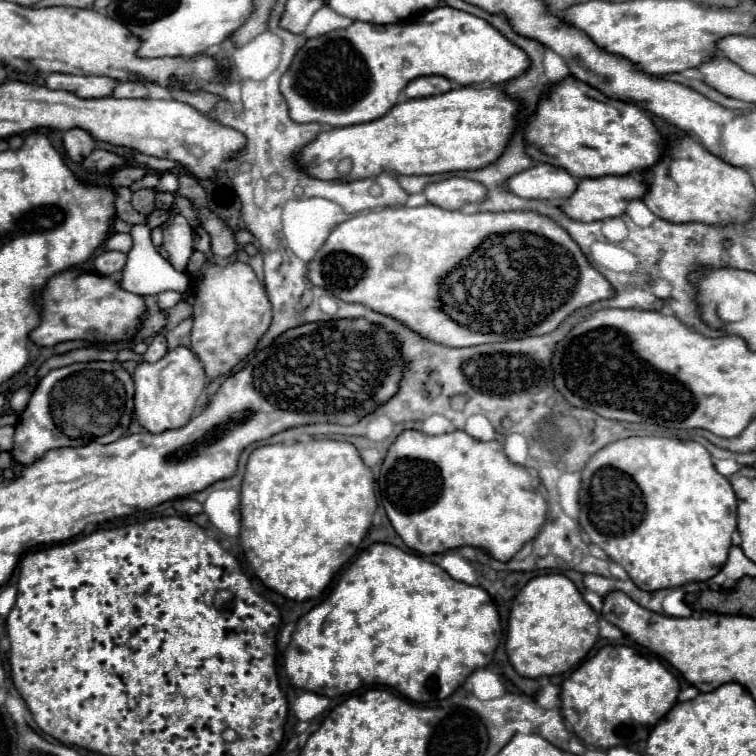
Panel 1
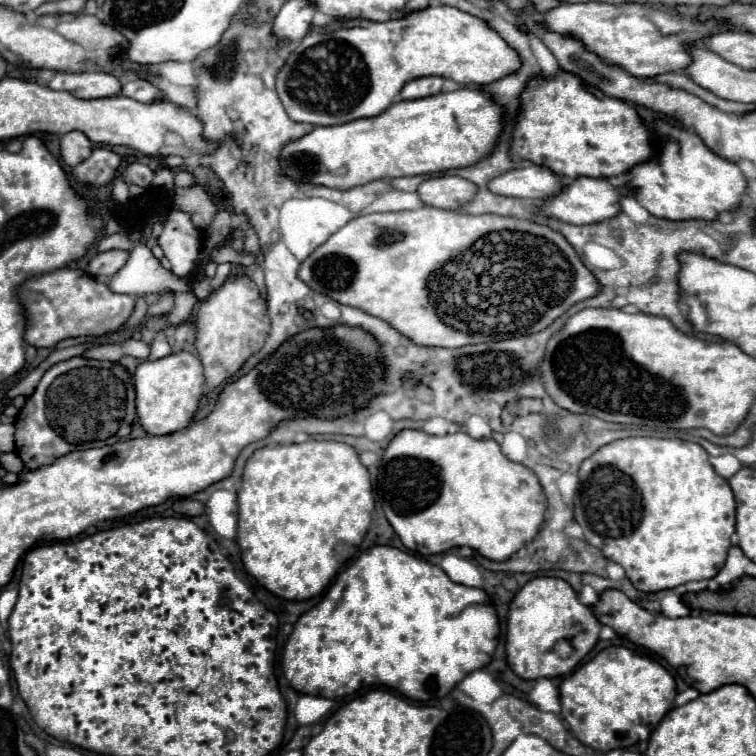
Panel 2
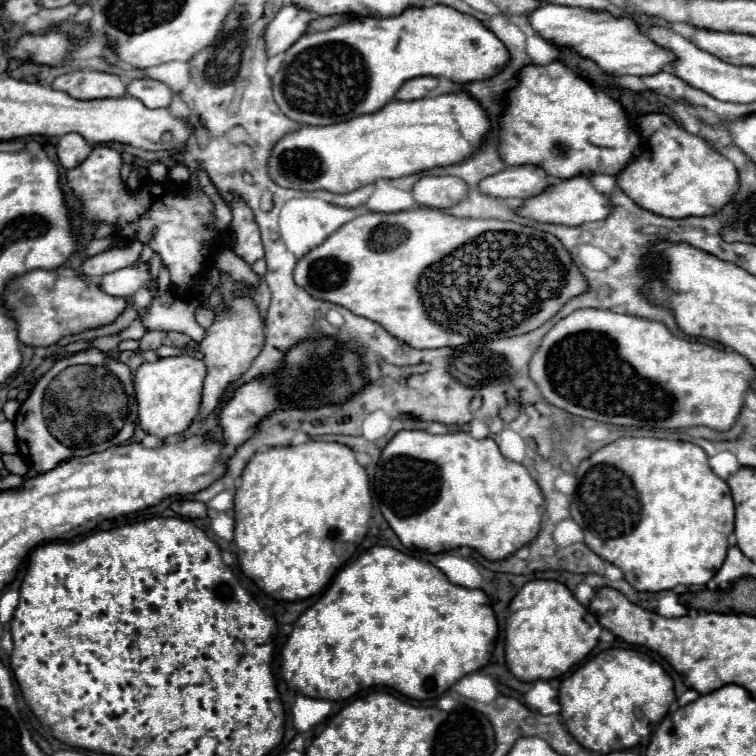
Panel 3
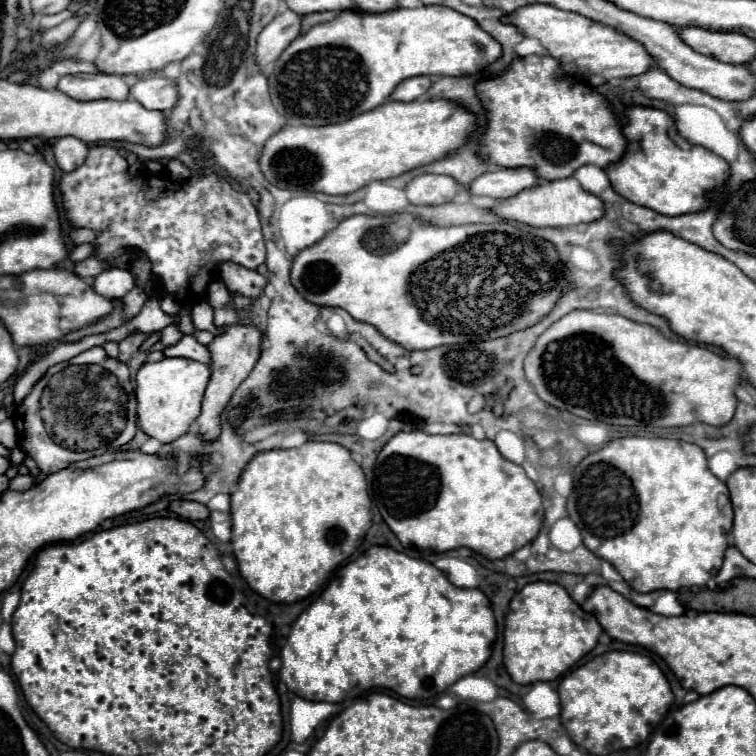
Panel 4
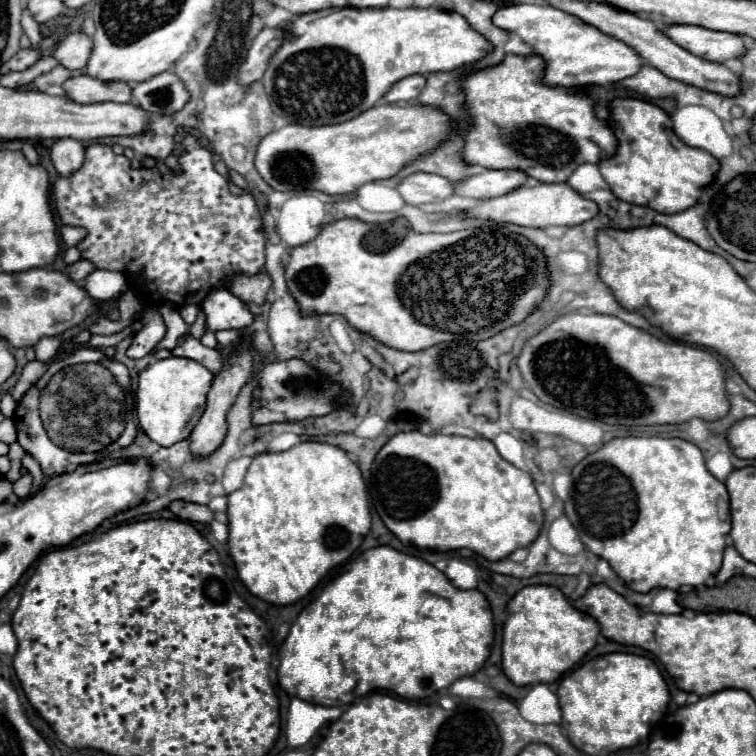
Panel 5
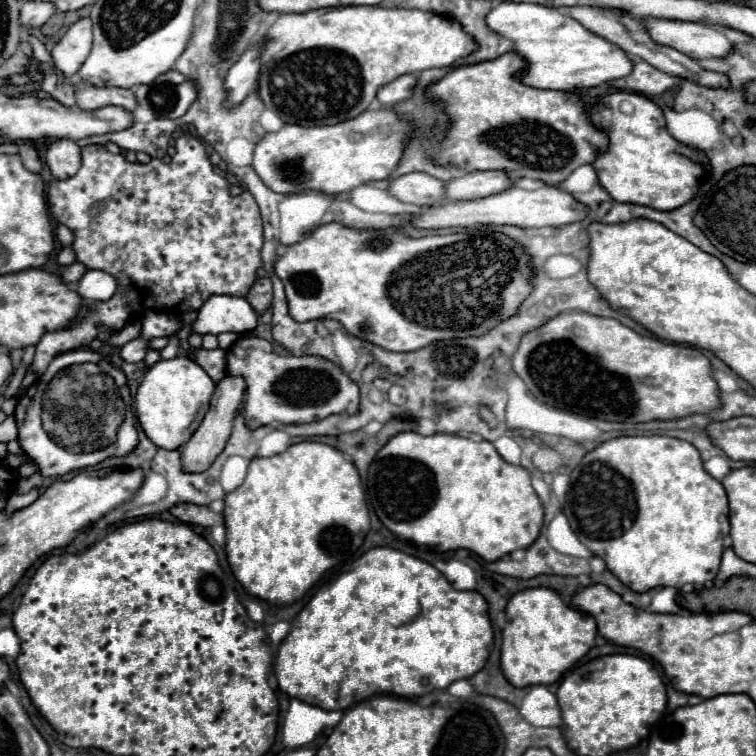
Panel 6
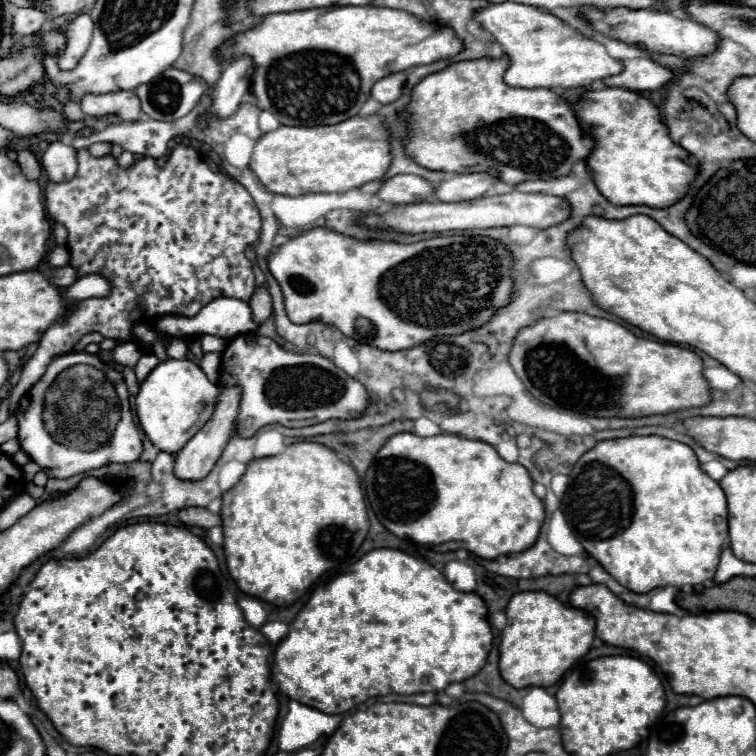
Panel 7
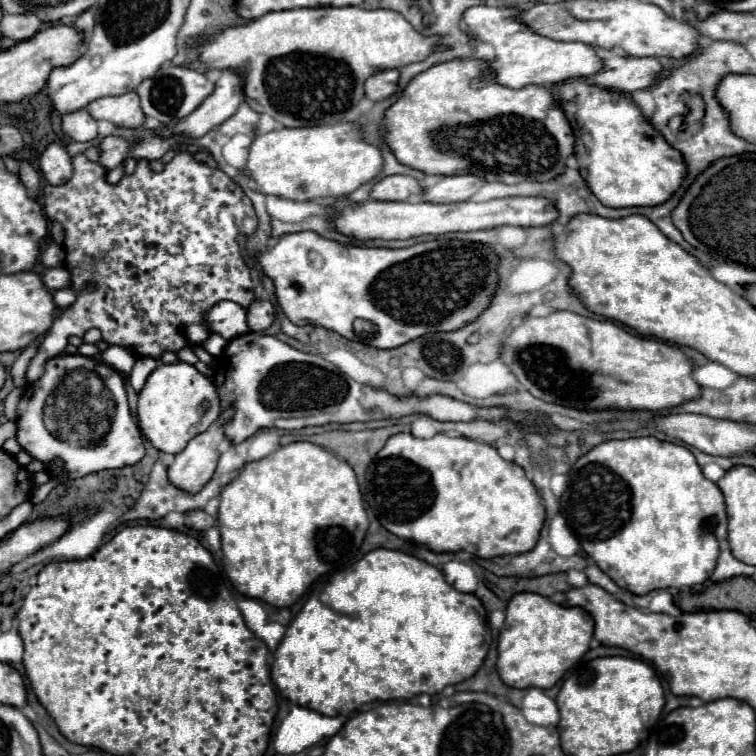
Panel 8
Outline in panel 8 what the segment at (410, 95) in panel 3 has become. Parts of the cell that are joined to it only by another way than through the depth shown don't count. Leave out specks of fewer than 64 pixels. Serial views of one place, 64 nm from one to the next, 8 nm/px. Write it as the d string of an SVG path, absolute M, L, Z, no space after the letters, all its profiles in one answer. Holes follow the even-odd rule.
M392 68L392 70L382 70L382 72L372 74L370 78L364 80L366 98L370 98L370 100L388 98L388 96L394 94L394 90L396 90L396 80L398 80L398 70L396 70L396 68Z

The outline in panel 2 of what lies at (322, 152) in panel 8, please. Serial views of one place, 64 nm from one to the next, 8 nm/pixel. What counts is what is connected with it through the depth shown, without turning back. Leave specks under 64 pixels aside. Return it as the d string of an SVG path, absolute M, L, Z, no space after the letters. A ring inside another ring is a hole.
M476 88L440 92L420 100L400 100L374 118L340 126L316 126L280 150L280 170L296 184L348 190L380 178L432 174L476 164L492 152L500 126L500 106Z

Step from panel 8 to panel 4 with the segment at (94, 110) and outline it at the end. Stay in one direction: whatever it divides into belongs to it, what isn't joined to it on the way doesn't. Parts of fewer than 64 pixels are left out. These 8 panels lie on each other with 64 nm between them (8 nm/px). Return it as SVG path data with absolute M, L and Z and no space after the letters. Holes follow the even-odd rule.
M74 74L58 82L58 90L74 100L128 100L130 88L122 76L104 74Z

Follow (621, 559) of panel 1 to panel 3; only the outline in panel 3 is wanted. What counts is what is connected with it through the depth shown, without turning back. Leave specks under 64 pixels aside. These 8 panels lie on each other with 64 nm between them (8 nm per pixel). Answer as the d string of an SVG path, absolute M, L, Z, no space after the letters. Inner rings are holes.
M618 438L602 446L600 450L596 450L590 458L582 460L580 466L576 468L576 478L578 478L578 490L570 502L570 516L584 530L586 546L606 562L618 566L624 572L624 578L628 580L628 584L634 586L638 592L662 592L662 590L672 590L678 584L684 584L684 586L706 584L724 564L726 550L728 550L728 536L734 530L734 504L732 504L728 484L710 470L708 456L700 446L692 442L662 440L662 438Z

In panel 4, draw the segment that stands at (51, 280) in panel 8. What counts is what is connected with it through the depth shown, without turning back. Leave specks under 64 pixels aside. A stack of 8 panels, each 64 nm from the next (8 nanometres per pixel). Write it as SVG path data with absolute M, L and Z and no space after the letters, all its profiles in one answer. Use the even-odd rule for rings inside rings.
M90 256L90 258L86 258L86 260L82 260L82 262L78 262L74 266L74 274L80 276L80 278L94 278L102 270L106 270L106 268L110 268L110 266L104 264L104 262L100 262L100 260L96 260L94 256Z

